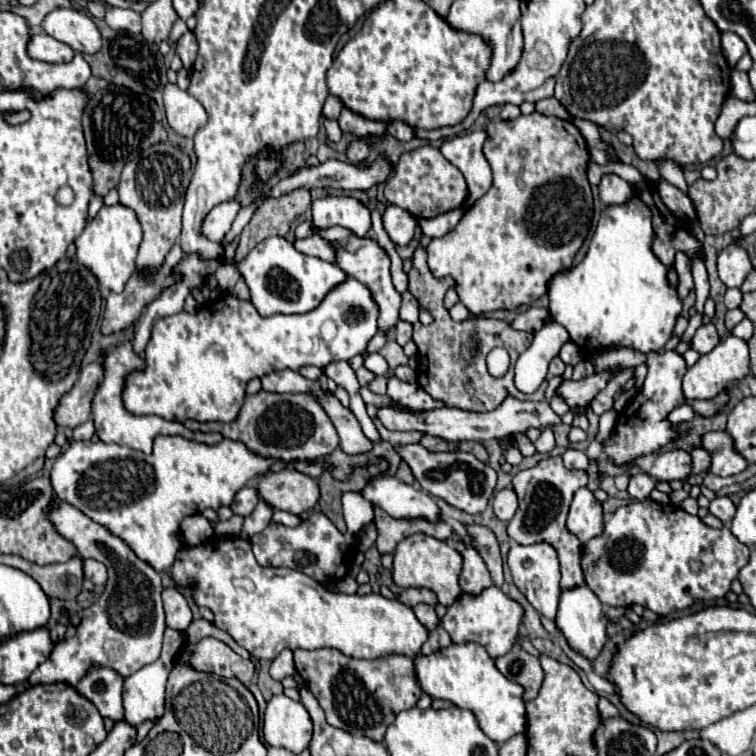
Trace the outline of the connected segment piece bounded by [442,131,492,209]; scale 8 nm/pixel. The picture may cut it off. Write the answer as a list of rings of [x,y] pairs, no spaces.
[[[472,131],[466,135],[458,135],[454,139],[448,139],[442,145],[442,155],[454,167],[460,169],[460,173],[468,183],[470,197],[464,203],[466,209],[474,201],[478,201],[492,185],[492,171],[482,153],[482,145],[486,139],[488,139],[486,131]]]

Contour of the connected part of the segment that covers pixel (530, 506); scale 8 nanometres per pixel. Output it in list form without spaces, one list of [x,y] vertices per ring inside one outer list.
[[[544,457],[536,467],[528,469],[530,481],[526,483],[524,493],[520,493],[520,507],[514,519],[508,523],[508,535],[520,545],[532,545],[538,541],[548,541],[558,549],[560,567],[562,567],[562,591],[586,585],[582,573],[582,543],[566,529],[566,515],[572,503],[576,489],[586,487],[586,471],[568,471],[562,463],[562,457]]]

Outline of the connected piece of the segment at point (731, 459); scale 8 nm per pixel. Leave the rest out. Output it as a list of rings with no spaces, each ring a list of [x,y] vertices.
[[[726,431],[705,434],[702,437],[702,445],[710,452],[710,471],[714,475],[728,477],[742,473],[748,467],[748,461],[734,449],[734,441]]]

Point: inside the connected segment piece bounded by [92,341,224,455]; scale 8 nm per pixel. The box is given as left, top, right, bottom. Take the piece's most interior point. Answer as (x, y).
(114, 424)

